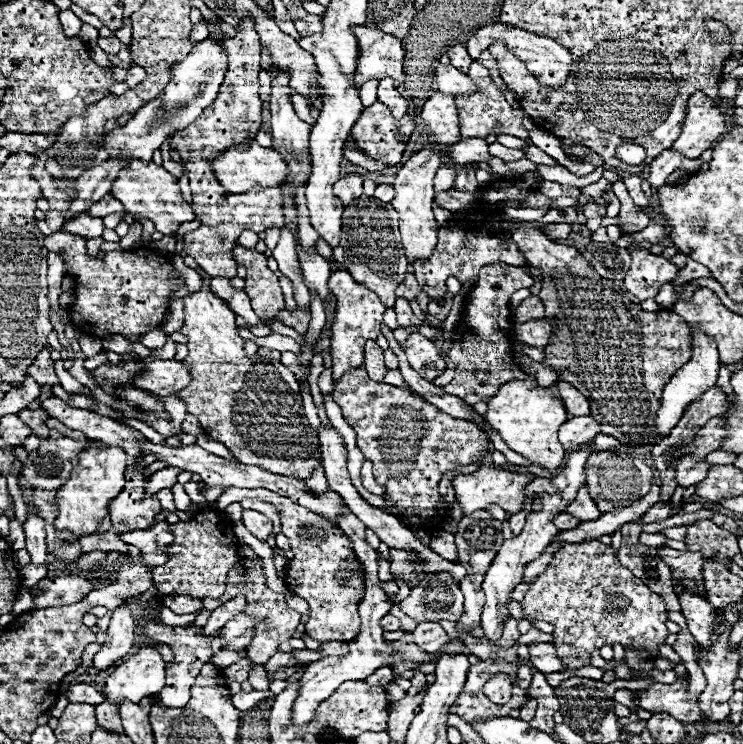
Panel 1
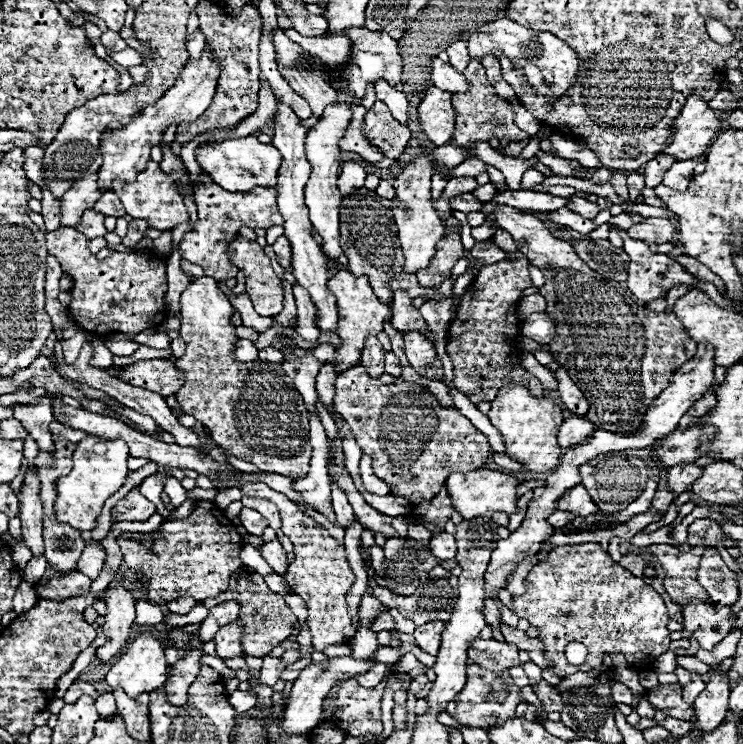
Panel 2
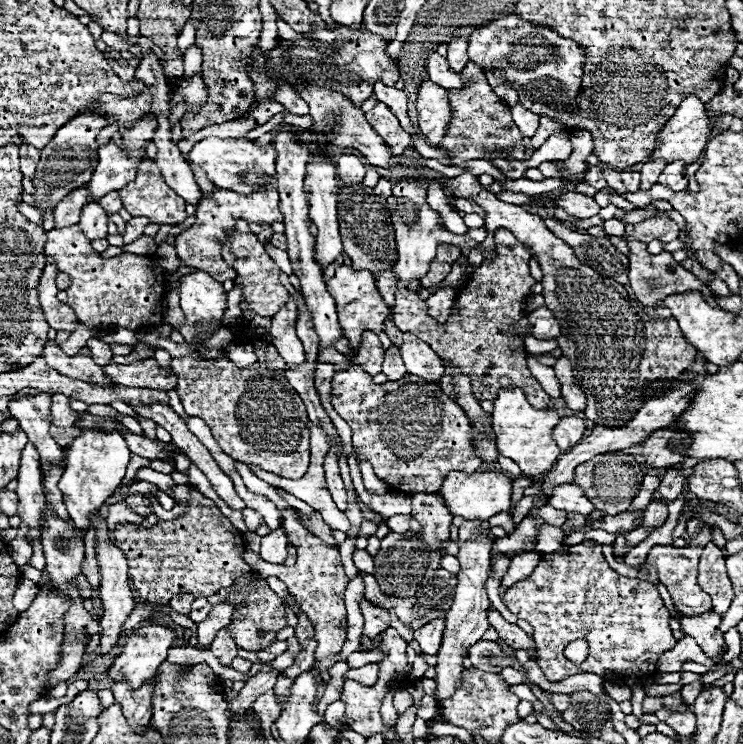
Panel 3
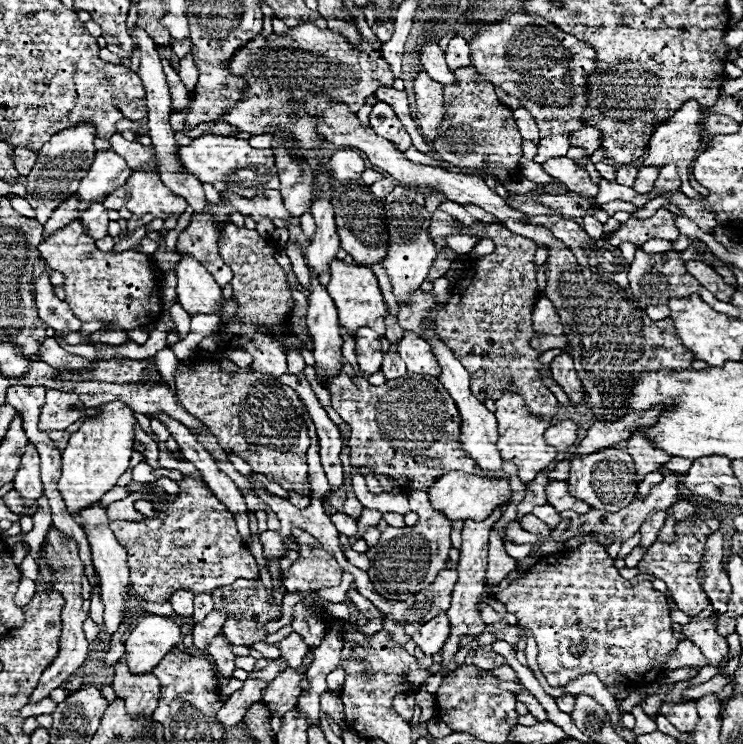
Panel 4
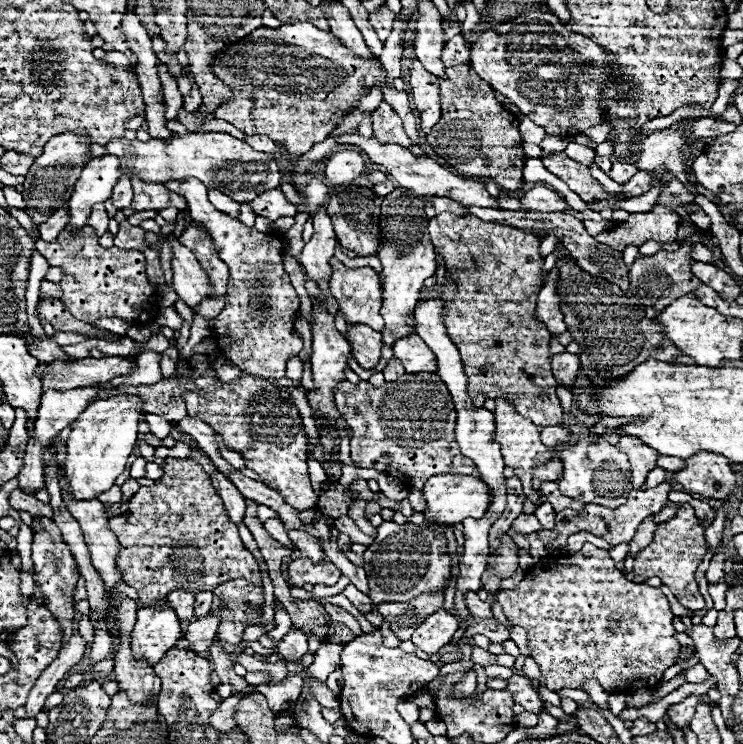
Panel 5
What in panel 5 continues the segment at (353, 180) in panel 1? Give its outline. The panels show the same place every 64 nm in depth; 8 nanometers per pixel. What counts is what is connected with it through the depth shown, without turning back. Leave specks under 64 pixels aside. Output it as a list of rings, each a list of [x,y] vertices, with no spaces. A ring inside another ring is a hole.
[[[344,150],[330,156],[324,176],[326,176],[326,182],[330,184],[348,184],[354,178],[358,178],[362,170],[364,170],[362,156],[354,150]]]

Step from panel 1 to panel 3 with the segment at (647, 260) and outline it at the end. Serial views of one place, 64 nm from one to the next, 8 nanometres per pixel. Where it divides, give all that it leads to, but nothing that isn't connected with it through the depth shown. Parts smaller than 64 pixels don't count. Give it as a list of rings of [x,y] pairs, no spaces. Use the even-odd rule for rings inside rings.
[[[615,218],[605,221],[603,228],[608,236],[621,237],[625,232],[625,224]],[[630,240],[630,266],[628,266],[628,278],[630,278],[630,288],[634,292],[634,296],[638,298],[638,302],[642,302],[644,306],[656,306],[658,302],[662,302],[666,296],[670,294],[684,294],[684,292],[702,292],[706,302],[712,304],[714,308],[720,308],[718,302],[714,300],[714,296],[710,294],[710,290],[700,284],[700,280],[696,280],[696,276],[692,276],[688,270],[684,270],[670,252],[660,252],[660,254],[650,254],[646,250],[644,242],[636,242]]]

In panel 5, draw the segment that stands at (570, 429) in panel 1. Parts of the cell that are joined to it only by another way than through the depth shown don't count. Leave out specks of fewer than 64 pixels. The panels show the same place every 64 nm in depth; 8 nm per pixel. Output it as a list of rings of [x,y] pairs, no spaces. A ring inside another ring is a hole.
[[[546,426],[540,432],[540,440],[548,448],[554,448],[558,444],[568,444],[570,442],[570,430],[564,426]]]

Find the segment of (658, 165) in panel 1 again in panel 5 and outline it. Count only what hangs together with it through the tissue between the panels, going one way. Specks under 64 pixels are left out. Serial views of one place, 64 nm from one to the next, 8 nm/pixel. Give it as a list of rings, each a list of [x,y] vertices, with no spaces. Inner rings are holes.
[[[636,172],[628,182],[622,184],[624,190],[624,198],[632,198],[632,196],[640,196],[644,192],[648,192],[658,180],[648,176],[648,172]]]

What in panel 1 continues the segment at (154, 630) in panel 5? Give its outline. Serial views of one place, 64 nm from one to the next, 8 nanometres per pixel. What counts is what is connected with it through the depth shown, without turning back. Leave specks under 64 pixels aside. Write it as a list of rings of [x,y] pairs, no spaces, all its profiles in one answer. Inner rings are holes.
[[[140,644],[138,650],[106,678],[106,696],[120,704],[124,698],[140,702],[144,696],[158,694],[166,684],[164,664],[156,646]]]

